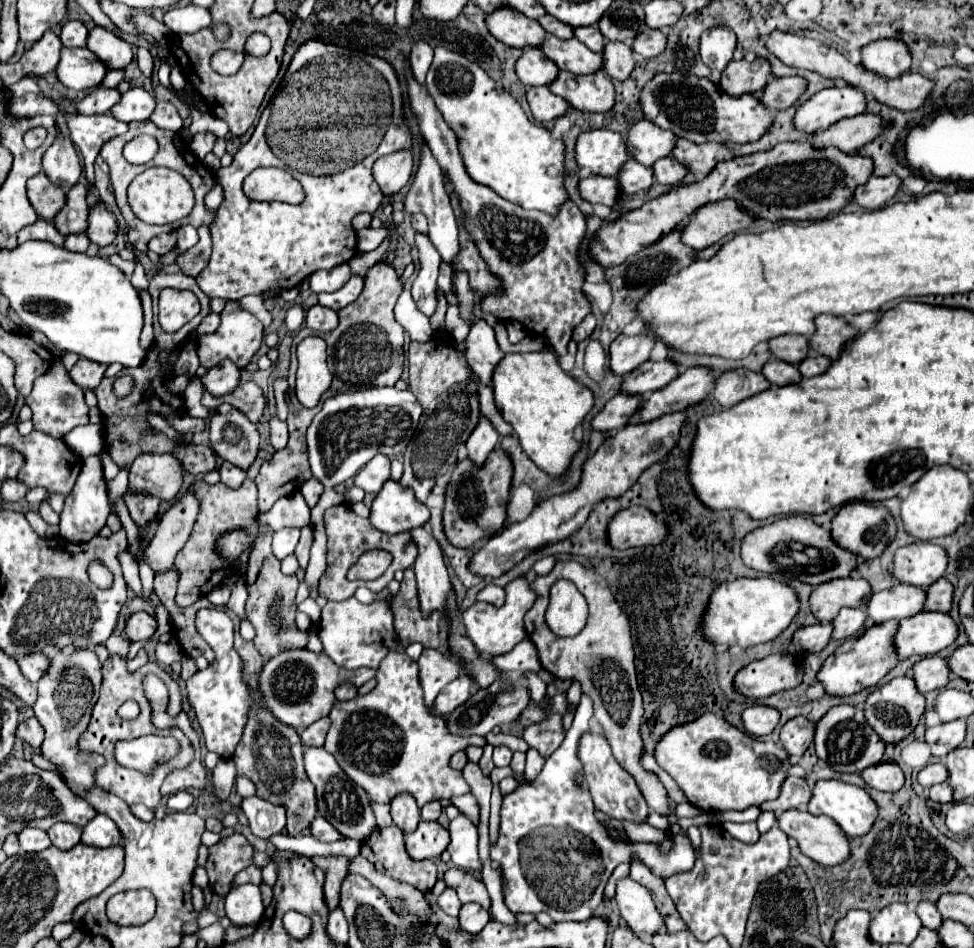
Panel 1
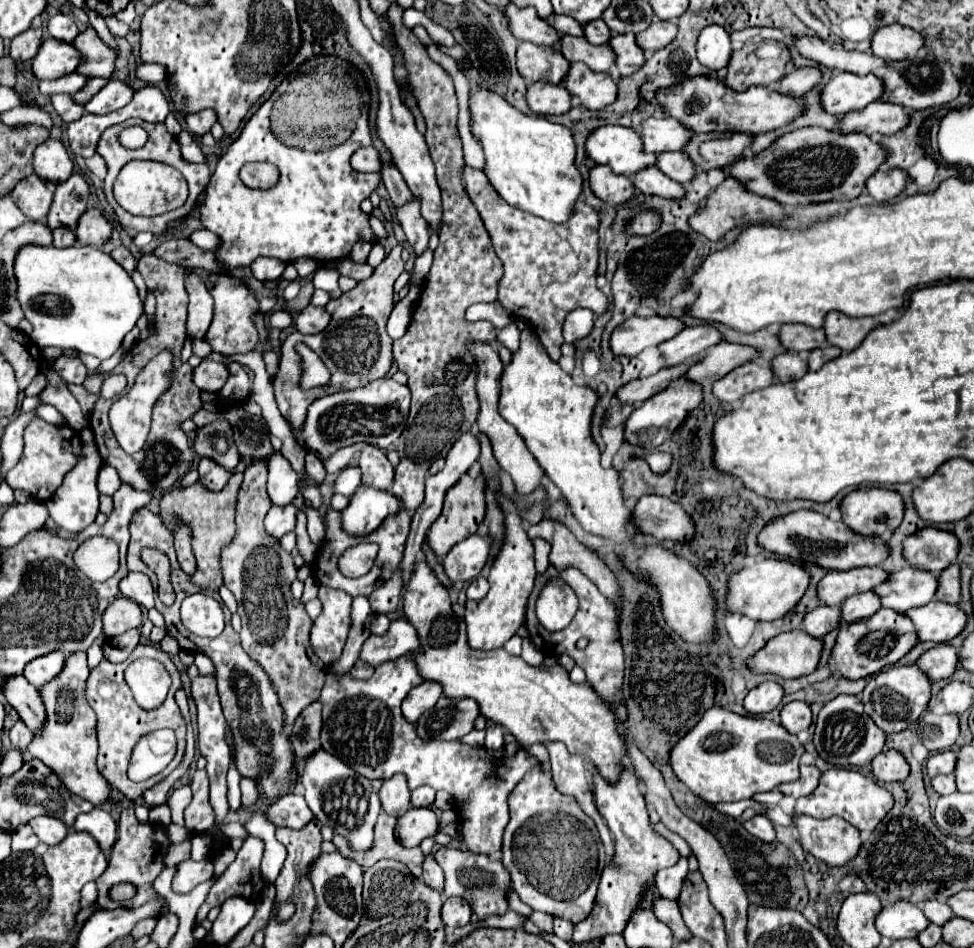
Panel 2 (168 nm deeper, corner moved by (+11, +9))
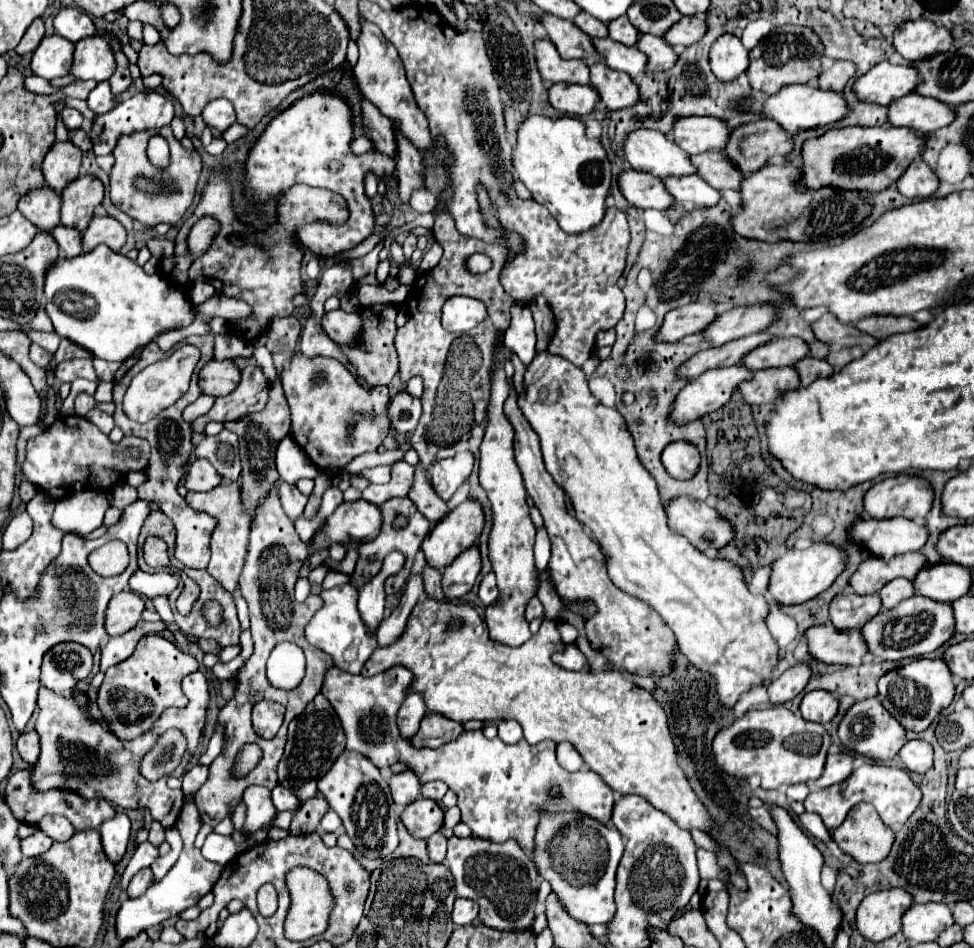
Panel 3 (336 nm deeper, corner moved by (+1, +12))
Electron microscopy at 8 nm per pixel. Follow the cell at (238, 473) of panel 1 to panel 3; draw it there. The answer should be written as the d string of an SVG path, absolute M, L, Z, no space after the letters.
M195 460L187 472L185 488L193 492L207 492L213 490L221 482L221 476L211 466L209 460Z

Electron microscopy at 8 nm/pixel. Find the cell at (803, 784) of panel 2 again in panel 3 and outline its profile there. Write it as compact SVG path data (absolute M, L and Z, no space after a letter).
M837 752L837 754L829 754L827 762L825 762L825 770L823 776L817 780L811 780L809 786L811 788L825 788L825 786L833 786L839 784L843 780L847 780L847 776L851 776L853 772L853 756L847 752Z

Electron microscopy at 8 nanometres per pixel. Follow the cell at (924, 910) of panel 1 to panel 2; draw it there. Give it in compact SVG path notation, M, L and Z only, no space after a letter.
M931 899L929 903L923 903L921 911L925 913L925 917L931 919L931 923L937 923L937 925L943 925L953 917L953 911L945 903L939 903L935 899Z

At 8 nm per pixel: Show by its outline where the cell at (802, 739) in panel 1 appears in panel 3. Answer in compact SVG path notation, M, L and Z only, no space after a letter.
M813 690L805 694L801 702L801 714L809 722L827 724L835 718L837 710L839 710L839 700L827 690Z

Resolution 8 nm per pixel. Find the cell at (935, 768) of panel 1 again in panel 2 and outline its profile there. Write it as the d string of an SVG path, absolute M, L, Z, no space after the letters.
M951 749L933 753L925 765L925 771L929 777L941 775L941 773L953 773L953 769L955 769L955 753Z

